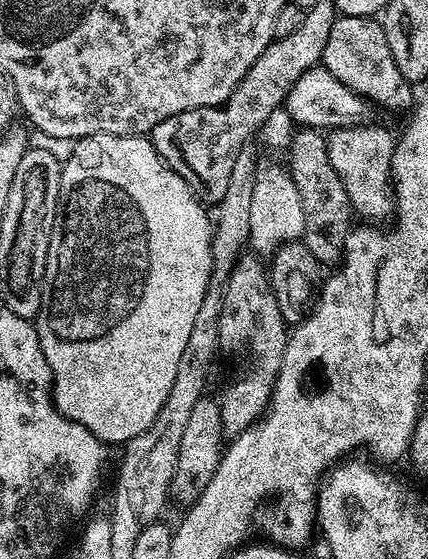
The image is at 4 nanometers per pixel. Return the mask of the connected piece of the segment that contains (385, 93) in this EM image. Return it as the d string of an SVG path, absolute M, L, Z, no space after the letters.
M345 16L336 19L333 31L329 31L329 43L325 43L321 65L334 77L341 79L345 87L352 89L372 106L380 105L381 108L392 109L395 113L412 108L412 82L407 81L397 68L397 63L393 63L393 51L389 51L389 39L385 39L385 31L378 20Z

